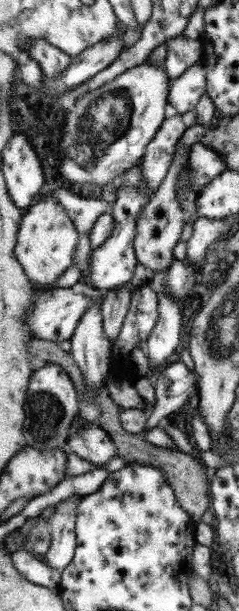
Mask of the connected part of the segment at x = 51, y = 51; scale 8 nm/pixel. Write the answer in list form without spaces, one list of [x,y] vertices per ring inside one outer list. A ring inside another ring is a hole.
[[[31,37],[30,39],[30,56],[40,63],[45,77],[52,79],[61,75],[65,69],[72,65],[73,58],[51,45],[46,39]]]

